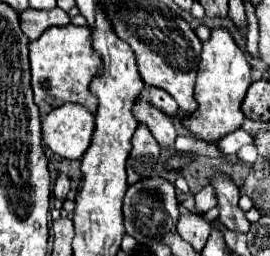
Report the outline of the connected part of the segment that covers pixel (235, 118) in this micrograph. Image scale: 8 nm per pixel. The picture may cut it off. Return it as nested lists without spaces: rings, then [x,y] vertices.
[[[225,27],[213,29],[211,37],[203,43],[203,53],[201,53],[199,71],[197,71],[195,99],[199,103],[199,109],[189,119],[185,119],[185,125],[199,139],[217,143],[223,135],[241,127],[245,119],[245,115],[241,113],[241,101],[249,85],[251,85],[251,65],[243,49],[237,45],[231,31],[227,31]]]

